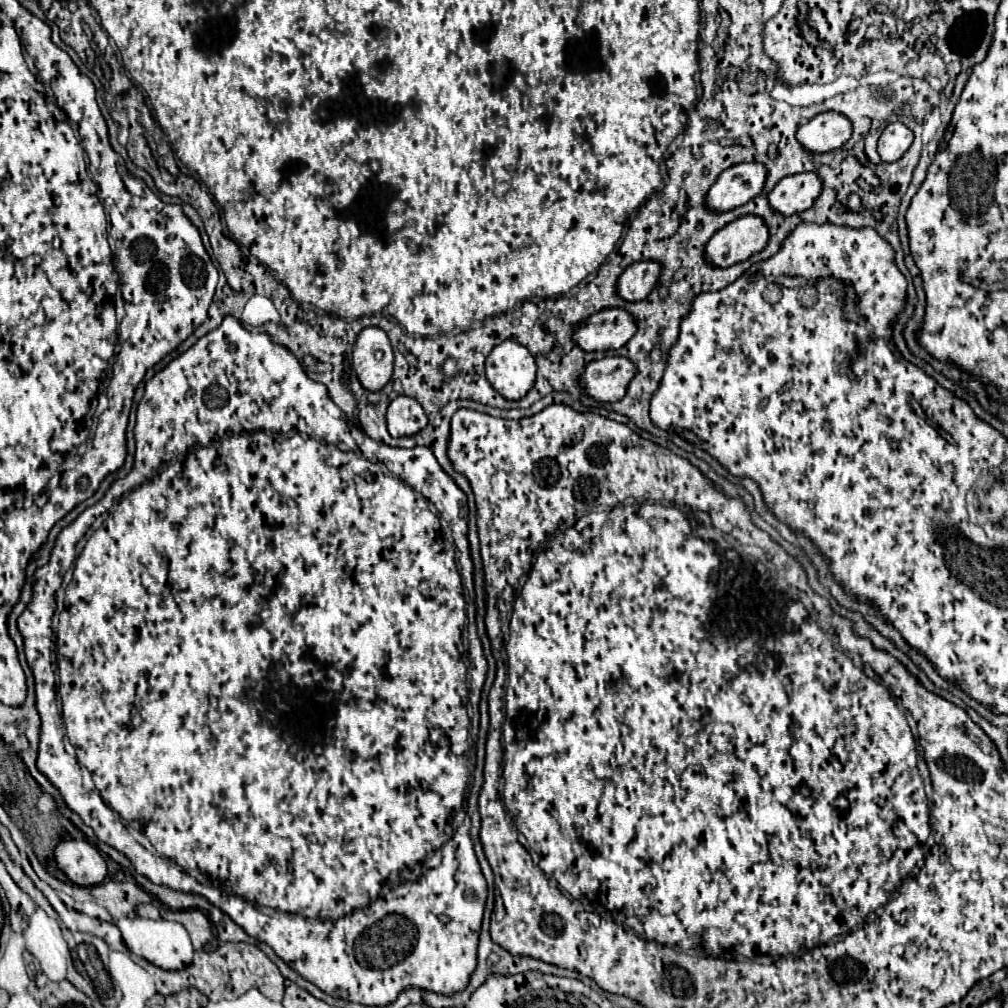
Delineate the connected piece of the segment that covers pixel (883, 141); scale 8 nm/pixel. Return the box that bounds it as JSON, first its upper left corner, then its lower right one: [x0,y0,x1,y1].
[877,122,913,162]

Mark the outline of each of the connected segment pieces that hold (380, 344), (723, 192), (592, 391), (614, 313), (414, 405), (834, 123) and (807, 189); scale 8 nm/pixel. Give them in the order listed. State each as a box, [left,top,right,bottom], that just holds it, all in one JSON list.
[[353,326,393,390],[705,162,767,212],[577,356,635,402],[571,308,635,352],[387,396,427,438],[797,112,851,154],[769,174,821,216]]

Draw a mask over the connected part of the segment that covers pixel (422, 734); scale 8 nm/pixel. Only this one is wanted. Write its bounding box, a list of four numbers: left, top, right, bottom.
[17,316,487,1006]

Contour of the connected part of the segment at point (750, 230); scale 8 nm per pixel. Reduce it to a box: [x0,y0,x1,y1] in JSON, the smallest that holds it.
[705,216,767,268]

